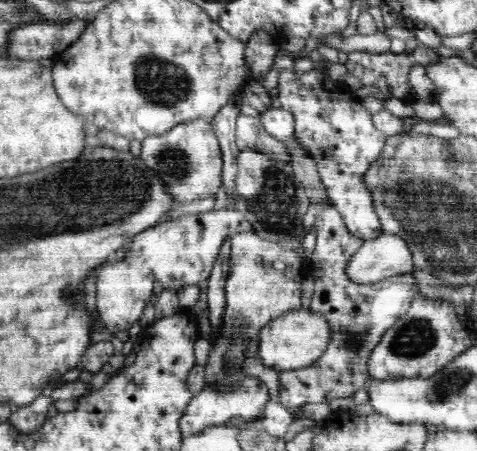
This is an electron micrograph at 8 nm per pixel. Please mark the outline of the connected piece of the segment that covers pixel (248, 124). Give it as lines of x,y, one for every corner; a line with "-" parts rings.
239,114
235,124
235,135
246,142
246,146
267,154
276,162
290,163
290,153
286,145
266,132
259,117

